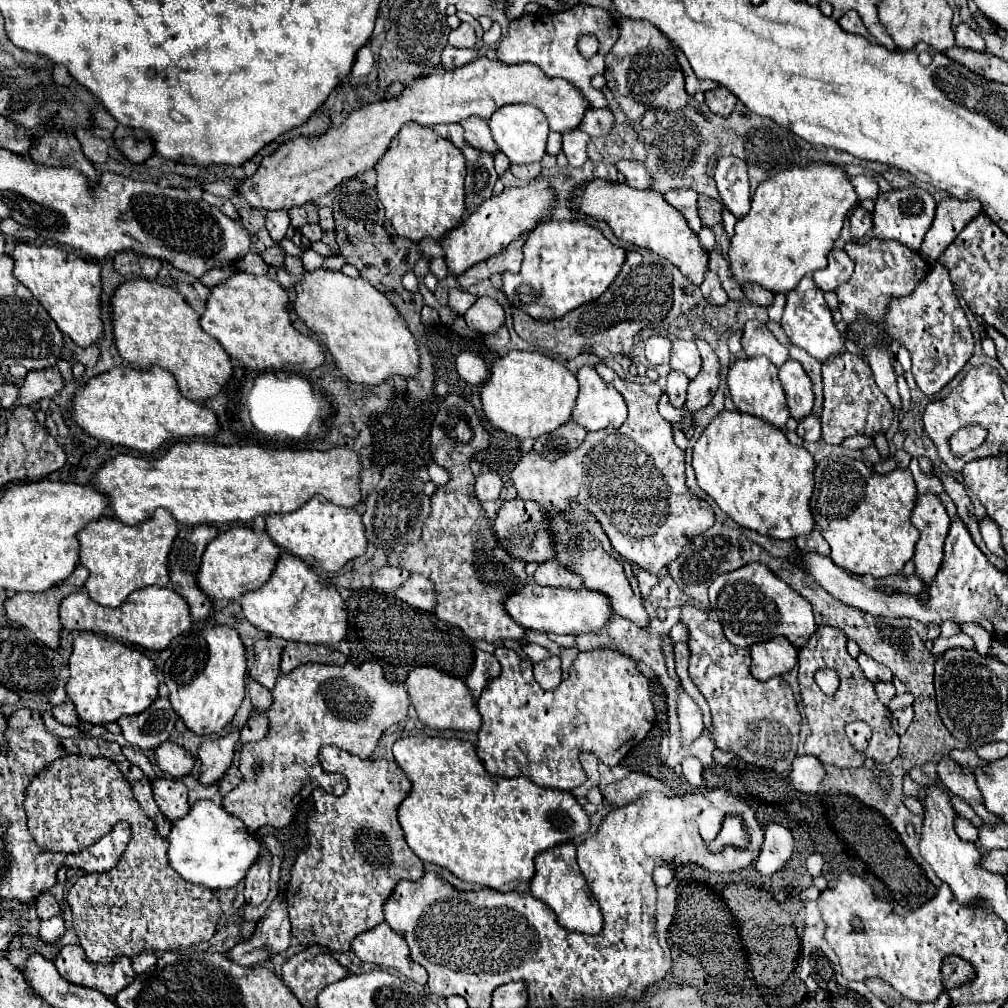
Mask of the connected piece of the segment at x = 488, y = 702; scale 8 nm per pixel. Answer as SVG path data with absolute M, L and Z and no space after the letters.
M500 646L494 656L498 658L502 670L500 676L490 680L490 684L482 690L478 700L478 712L482 716L482 728L478 732L478 756L484 768L494 776L516 778L526 776L534 784L544 788L560 788L572 790L584 784L586 774L578 762L578 752L588 750L594 752L604 764L616 766L624 757L650 732L656 720L656 710L652 704L652 682L644 678L632 658L620 654L614 648L604 650L588 650L578 654L570 670L570 678L564 680L554 692L546 692L538 686L532 676L532 662L520 658L520 654L512 648Z

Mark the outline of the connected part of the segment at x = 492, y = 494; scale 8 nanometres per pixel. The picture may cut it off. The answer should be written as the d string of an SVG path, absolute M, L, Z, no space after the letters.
M482 472L476 476L474 490L480 500L498 500L500 488L502 488L502 480L496 472Z

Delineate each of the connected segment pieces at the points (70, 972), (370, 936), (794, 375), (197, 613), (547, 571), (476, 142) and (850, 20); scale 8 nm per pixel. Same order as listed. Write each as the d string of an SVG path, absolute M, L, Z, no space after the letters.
M78 944L64 946L54 958L54 964L60 976L68 982L94 988L106 998L114 998L136 976L126 956L120 956L110 964L92 964Z
M386 922L378 924L368 932L358 934L352 940L352 950L362 962L370 962L384 968L396 968L398 972L406 974L418 984L424 984L428 978L422 966L412 968L406 940L400 934L396 934Z
M790 358L780 368L778 378L786 392L786 400L788 400L792 418L800 420L804 416L808 416L814 406L814 394L812 394L812 382L810 382L808 374L804 372L802 364Z
M182 526L178 530L178 536L172 544L172 550L168 554L168 572L170 572L170 582L172 582L172 590L176 590L176 594L184 596L188 606L190 606L190 614L192 618L200 620L200 618L206 618L208 612L210 612L210 600L198 590L196 586L196 574L198 574L198 568L200 568L200 558L206 550L206 546L216 538L218 530L214 526Z
M548 560L544 564L538 564L538 570L534 574L534 582L540 586L562 586L562 588L582 588L582 578L578 574L572 574L566 566L558 564L558 560Z
M468 118L464 124L464 138L466 138L466 144L474 146L476 150L484 150L488 154L496 154L498 148L496 144L492 142L492 134L490 134L490 128L484 120L480 118Z
M856 10L846 12L838 22L840 22L840 26L842 26L844 30L848 30L848 32L852 32L852 34L858 34L858 36L864 36L866 40L874 40L872 34L868 34L868 30L866 30L866 26L862 24L860 16L856 14Z

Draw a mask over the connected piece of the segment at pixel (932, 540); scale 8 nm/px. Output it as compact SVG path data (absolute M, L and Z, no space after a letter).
M936 494L918 496L916 506L912 510L912 524L920 532L920 540L916 542L914 552L914 566L916 566L914 574L924 584L930 584L932 578L936 578L936 570L940 568L944 556L942 546L950 528L946 508Z

